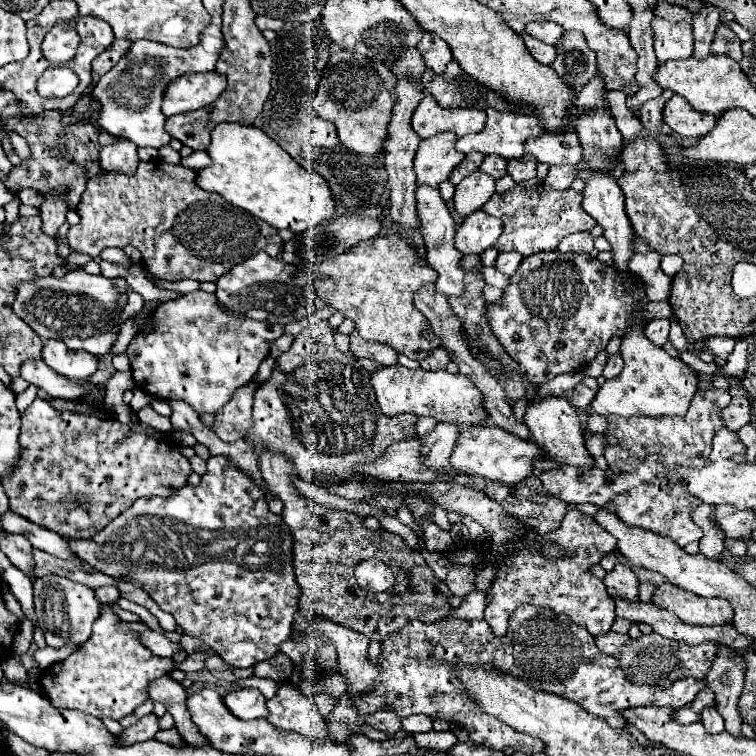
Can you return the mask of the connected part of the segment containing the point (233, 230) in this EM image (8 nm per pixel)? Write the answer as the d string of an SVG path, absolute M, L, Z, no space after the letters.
M162 160L140 162L136 174L94 176L82 194L80 224L70 226L70 248L96 258L104 248L128 244L142 252L146 268L164 280L192 278L216 282L238 262L264 250L272 258L282 254L282 238L268 222L232 206L220 194L204 192L194 184L196 172Z

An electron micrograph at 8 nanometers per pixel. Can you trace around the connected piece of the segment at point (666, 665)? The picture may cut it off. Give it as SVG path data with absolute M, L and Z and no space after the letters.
M642 634L636 640L630 640L628 646L622 646L620 652L616 654L620 668L632 682L648 684L648 686L670 686L670 672L680 670L682 676L692 676L692 678L704 678L716 658L718 652L716 642L702 642L696 646L688 646L682 642L674 642L668 638L662 638L660 634Z

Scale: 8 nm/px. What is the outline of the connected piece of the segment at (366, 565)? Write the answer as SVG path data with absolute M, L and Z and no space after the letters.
M368 558L356 566L356 580L360 588L370 592L384 592L394 586L394 574L390 566L376 558Z

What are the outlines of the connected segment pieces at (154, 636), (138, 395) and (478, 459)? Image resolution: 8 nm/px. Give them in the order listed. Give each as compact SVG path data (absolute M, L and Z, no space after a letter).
M142 632L140 634L140 640L144 642L144 646L148 646L148 650L152 650L156 656L172 656L174 652L180 650L180 644L174 644L170 642L164 634L160 632Z
M134 388L134 398L132 398L132 402L130 402L130 406L134 408L134 410L140 410L140 408L144 408L144 406L148 406L150 404L150 396L144 392L144 390L140 390L140 388Z
M466 426L458 434L450 464L456 472L466 476L478 476L500 484L518 484L532 472L532 464L538 458L542 458L542 452L532 440L522 440L498 426Z

